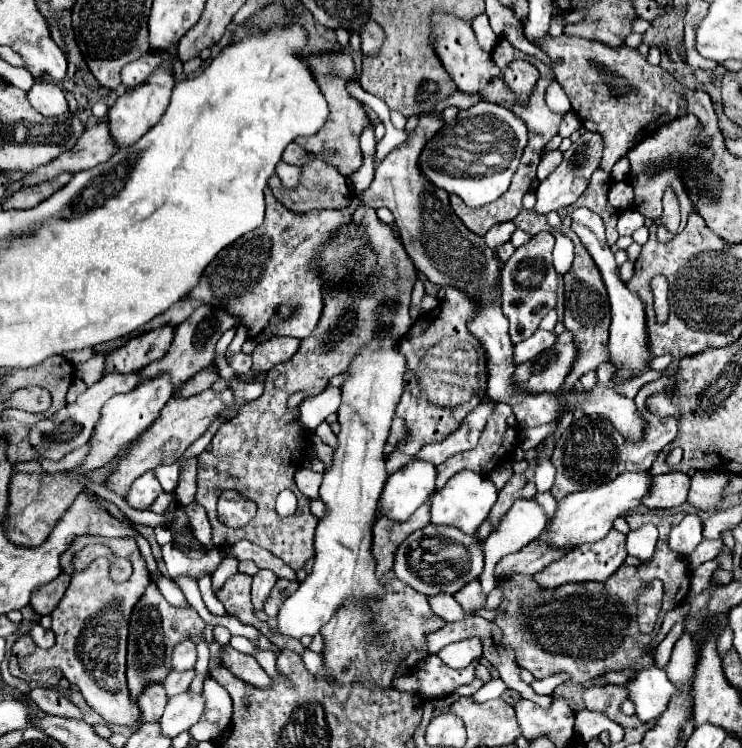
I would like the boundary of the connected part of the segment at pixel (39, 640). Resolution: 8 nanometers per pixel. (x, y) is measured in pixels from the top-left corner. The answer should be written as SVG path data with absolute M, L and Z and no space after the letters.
M34 625L32 631L30 631L34 643L40 647L40 649L52 649L54 645L54 633L50 629L42 629L40 625Z

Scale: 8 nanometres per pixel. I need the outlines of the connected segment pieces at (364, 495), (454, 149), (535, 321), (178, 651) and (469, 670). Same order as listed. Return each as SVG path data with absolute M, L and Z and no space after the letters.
M380 333L372 343L368 343L350 363L350 377L342 383L342 405L338 409L338 421L340 421L340 433L338 433L338 449L334 451L334 465L330 471L324 471L322 487L320 487L320 499L326 503L328 513L320 519L316 527L316 539L314 539L314 567L312 573L300 583L300 589L288 597L280 611L278 611L278 633L284 637L300 639L304 635L316 635L322 625L330 621L338 605L344 605L346 601L366 601L366 597L380 597L382 585L378 583L374 575L374 557L372 557L372 521L376 515L376 505L380 499L380 493L384 489L384 483L388 479L384 469L384 443L388 439L390 423L394 417L394 409L400 401L400 395L404 391L402 377L406 371L406 359L398 353L396 339L388 337L386 333Z
M476 103L470 107L470 115L466 119L456 119L452 127L444 125L434 139L430 139L420 155L420 167L424 175L440 189L446 189L448 193L456 193L468 207L476 209L482 205L488 205L502 197L502 193L508 189L510 179L518 167L520 155L526 147L526 125L508 109L496 105L496 103Z
M546 231L534 235L526 245L518 247L502 269L502 311L510 321L510 337L514 343L528 339L540 325L542 317L556 305L558 279L552 265L554 237Z
M186 639L174 647L170 671L178 671L178 673L190 671L196 667L196 659L198 659L196 657L196 643L192 639Z
M426 655L412 669L412 675L418 679L418 685L420 685L418 693L424 699L432 701L432 699L448 697L458 687L471 683L478 664L480 664L479 660L475 659L464 669L452 669L438 655Z

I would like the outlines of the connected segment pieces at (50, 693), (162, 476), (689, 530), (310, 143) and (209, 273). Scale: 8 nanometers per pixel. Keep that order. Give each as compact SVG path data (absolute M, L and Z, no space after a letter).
M36 687L28 693L28 699L32 699L44 713L68 717L68 719L82 719L82 713L76 705L72 705L62 693L46 687Z
M172 463L172 465L162 465L158 469L154 469L160 485L164 491L174 491L176 485L178 485L178 469L180 465L178 463Z
M688 513L680 525L670 533L670 547L682 557L688 557L702 541L702 519L696 513Z
M340 51L340 53L326 53L326 55L310 55L310 57L306 57L306 63L314 71L314 79L318 81L318 85L330 105L330 117L314 137L298 137L296 143L314 155L322 155L326 149L336 149L338 151L336 157L328 159L328 163L334 165L342 175L348 177L354 171L358 171L358 167L362 165L362 151L360 151L358 139L360 139L362 129L370 123L360 101L350 97L346 91L346 81L354 79L352 57L348 55L348 51Z
M266 189L264 223L222 249L216 259L206 267L194 291L190 291L186 297L182 297L182 301L176 301L166 313L154 317L154 321L146 323L138 331L144 333L168 323L176 327L192 315L192 311L198 307L198 301L202 299L204 303L220 305L224 309L230 309L230 313L236 313L240 321L246 321L246 325L250 325L250 337L258 335L268 325L278 305L296 303L298 311L278 325L278 335L300 339L310 337L322 315L322 291L318 279L314 275L308 275L308 267L318 255L318 247L326 243L338 231L338 227L350 219L356 207L358 199L352 199L352 205L344 211L312 211L308 215L298 215L278 203L272 191Z

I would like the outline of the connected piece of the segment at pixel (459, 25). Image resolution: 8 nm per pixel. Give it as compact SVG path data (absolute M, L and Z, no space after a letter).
M436 13L436 15L432 15L432 27L434 27L434 35L436 35L434 51L438 53L442 65L452 75L452 79L458 85L460 91L478 93L488 83L488 79L492 79L492 77L496 77L500 73L500 69L492 63L490 53L484 53L478 47L476 35L474 35L474 31L472 31L472 27L468 23L456 19L452 15Z

